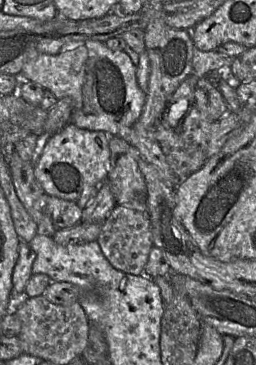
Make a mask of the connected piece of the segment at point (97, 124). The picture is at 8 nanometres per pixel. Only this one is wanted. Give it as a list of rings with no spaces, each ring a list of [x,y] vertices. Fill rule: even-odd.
[[[85,41],[71,50],[58,54],[36,56],[25,63],[19,76],[21,81],[32,81],[41,85],[52,92],[56,99],[72,97],[75,105],[71,123],[77,127],[91,131],[103,131],[112,135],[117,135],[122,130],[128,137],[130,128],[141,116],[147,97],[147,94],[138,85],[136,70],[131,58],[124,51],[113,51],[101,41]]]

